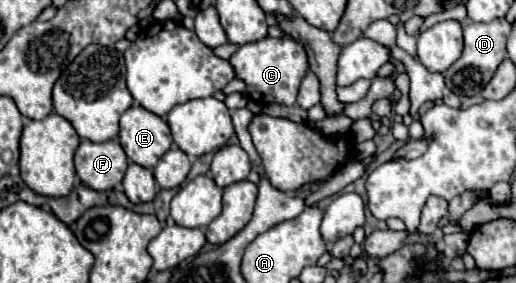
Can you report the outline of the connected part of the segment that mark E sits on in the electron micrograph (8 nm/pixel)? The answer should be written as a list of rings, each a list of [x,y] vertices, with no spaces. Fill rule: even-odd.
[[[132,104],[120,116],[118,140],[126,156],[144,168],[154,168],[162,154],[172,146],[172,134],[166,120],[140,104]]]

